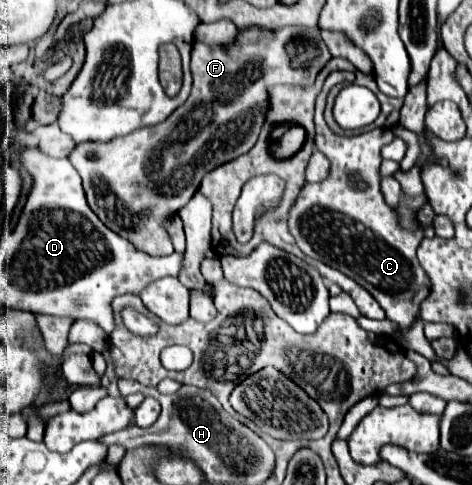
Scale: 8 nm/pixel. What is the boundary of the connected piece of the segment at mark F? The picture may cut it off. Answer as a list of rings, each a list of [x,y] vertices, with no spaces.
[[[286,26],[280,30],[248,28],[242,34],[238,34],[234,46],[208,46],[196,42],[192,48],[192,64],[190,64],[194,78],[192,94],[176,112],[170,114],[168,120],[150,128],[140,128],[128,136],[114,138],[110,142],[78,144],[68,154],[68,160],[82,178],[82,186],[90,208],[110,230],[130,240],[136,248],[154,256],[172,254],[174,250],[166,230],[162,228],[162,220],[168,214],[180,210],[194,196],[200,180],[210,170],[238,158],[240,154],[246,154],[252,148],[252,144],[256,144],[268,110],[266,88],[276,84],[312,86],[316,74],[332,58],[330,54],[350,60],[364,74],[372,74],[372,64],[366,58],[366,54],[358,46],[354,46],[344,34],[330,30],[322,30],[320,38],[318,28],[302,28],[302,26]]]

